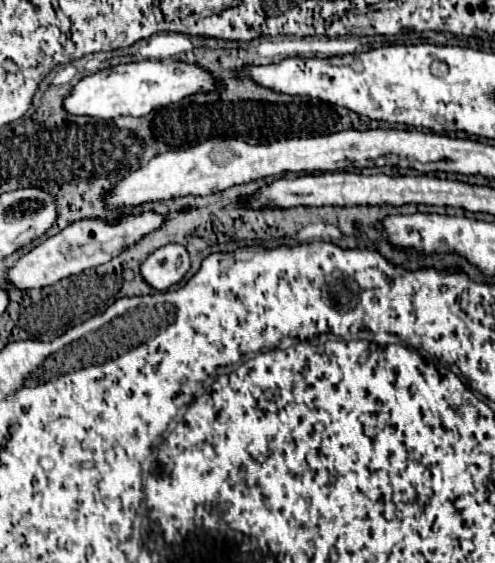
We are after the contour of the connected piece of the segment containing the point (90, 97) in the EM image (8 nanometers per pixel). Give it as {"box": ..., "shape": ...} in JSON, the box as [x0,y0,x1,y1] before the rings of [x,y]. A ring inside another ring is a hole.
{"box":[63,60,215,118],"shape":[[[141,60],[131,64],[117,64],[81,78],[71,94],[63,98],[63,110],[71,116],[117,118],[117,116],[147,116],[153,108],[169,106],[197,92],[215,92],[215,80],[197,64],[173,60]]]}

